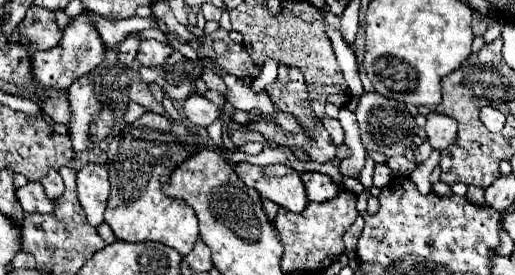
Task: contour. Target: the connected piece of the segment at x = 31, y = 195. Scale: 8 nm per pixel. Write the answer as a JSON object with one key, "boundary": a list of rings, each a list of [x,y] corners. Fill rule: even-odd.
{"boundary":[[[28,182],[24,188],[16,190],[18,202],[22,204],[24,212],[28,214],[52,214],[54,202],[44,194],[44,188],[40,182]]]}

